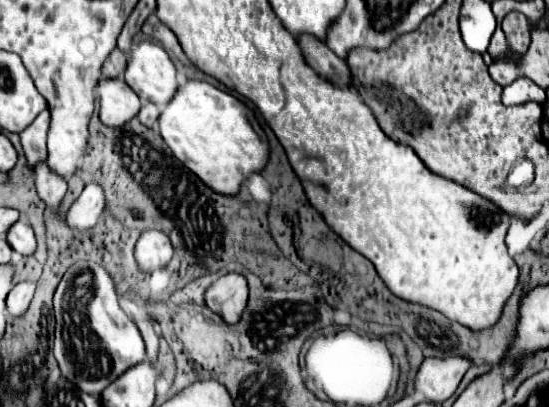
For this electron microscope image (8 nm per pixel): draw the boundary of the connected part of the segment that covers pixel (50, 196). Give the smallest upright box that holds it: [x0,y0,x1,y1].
[35,160,67,208]

